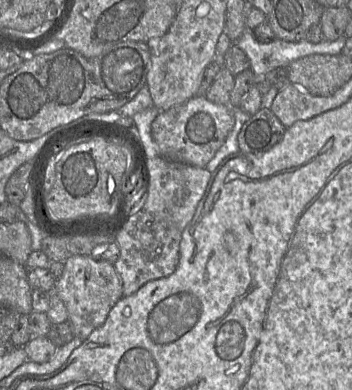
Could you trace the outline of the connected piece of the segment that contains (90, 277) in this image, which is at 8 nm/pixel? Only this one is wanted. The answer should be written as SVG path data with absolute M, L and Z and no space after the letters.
M70 255L64 261L63 273L56 280L52 293L64 302L74 337L85 340L104 324L110 310L123 297L123 286L114 264L91 256Z

